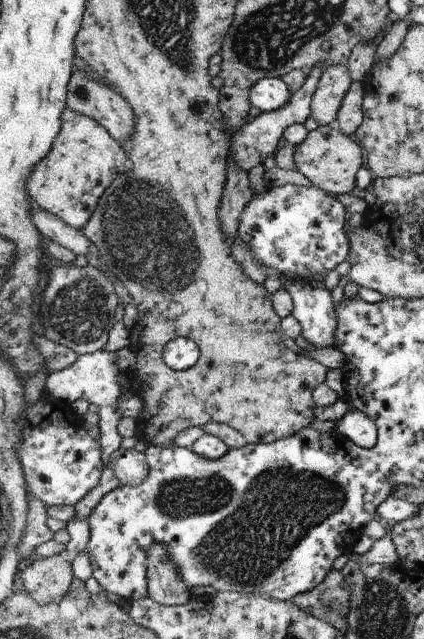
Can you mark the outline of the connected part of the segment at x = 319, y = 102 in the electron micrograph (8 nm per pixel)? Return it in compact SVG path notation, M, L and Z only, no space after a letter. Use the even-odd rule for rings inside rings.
M332 64L323 69L311 99L311 117L320 126L337 119L337 113L353 83L347 64Z

